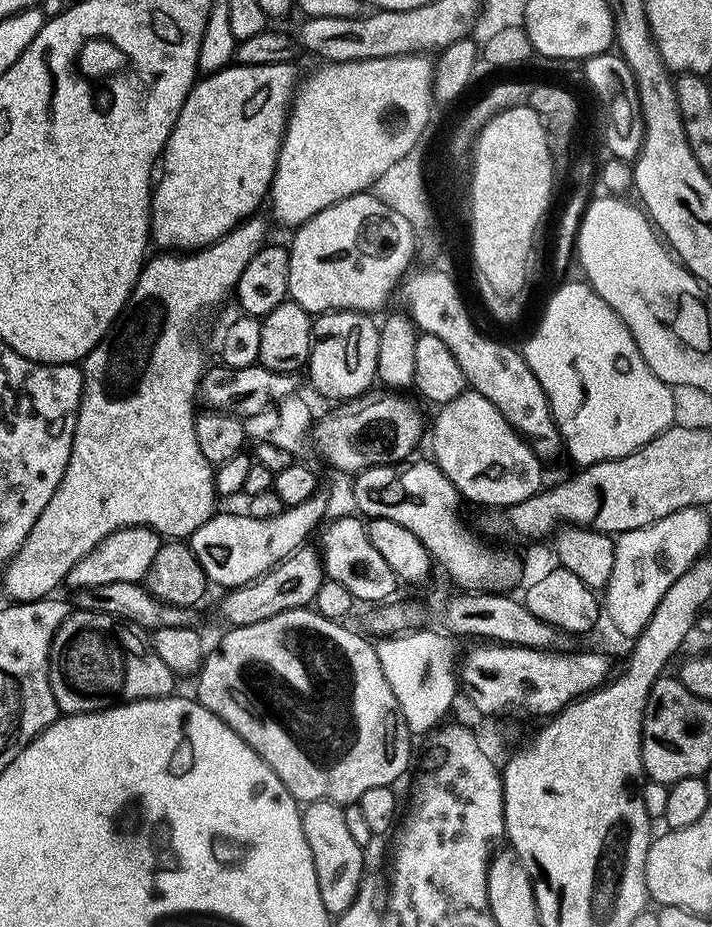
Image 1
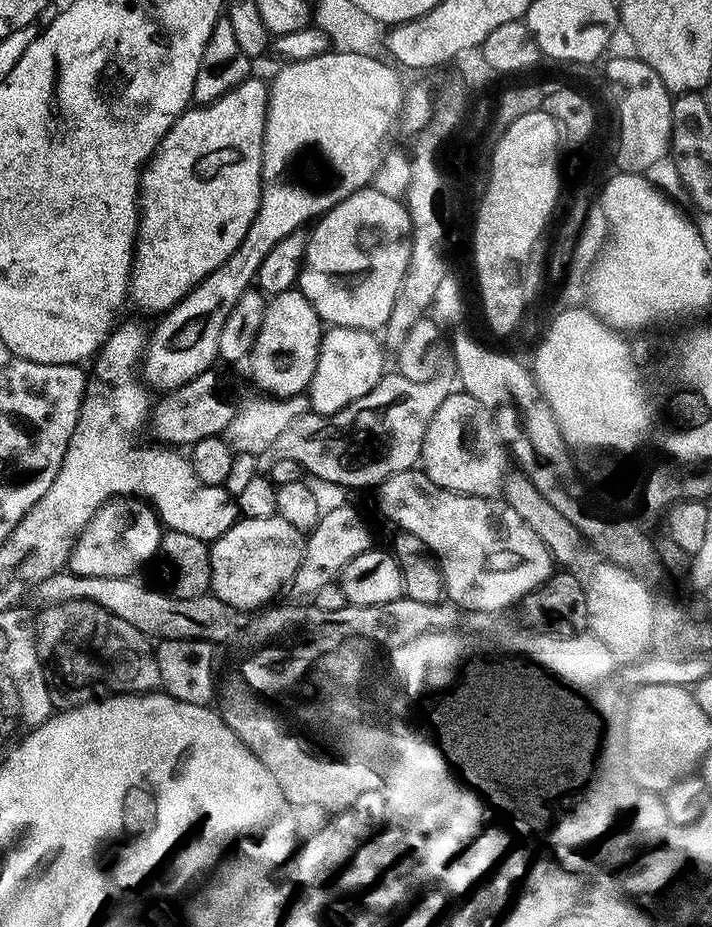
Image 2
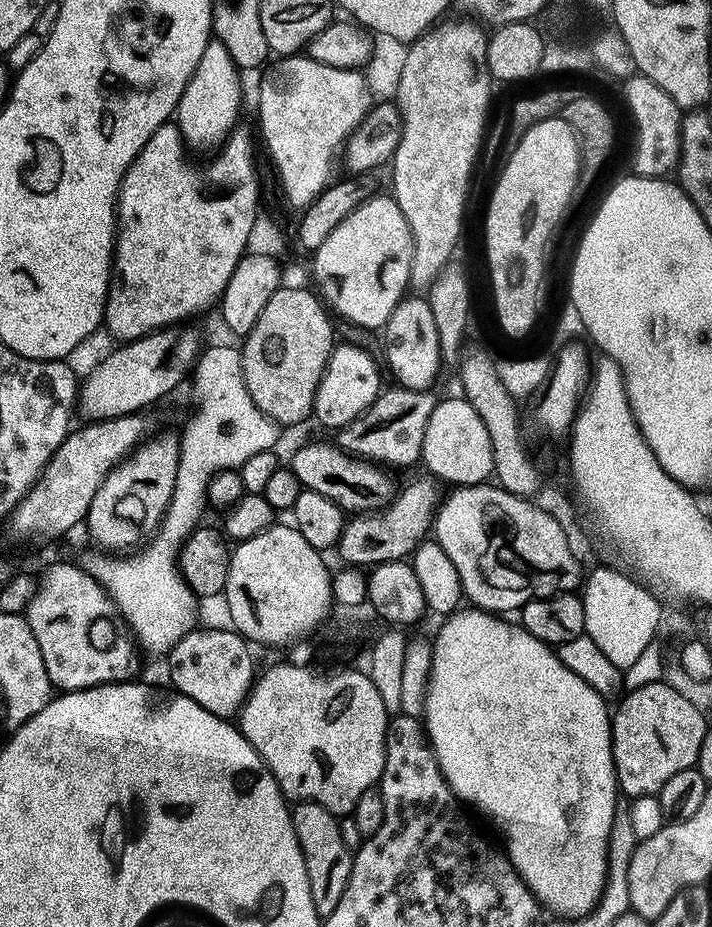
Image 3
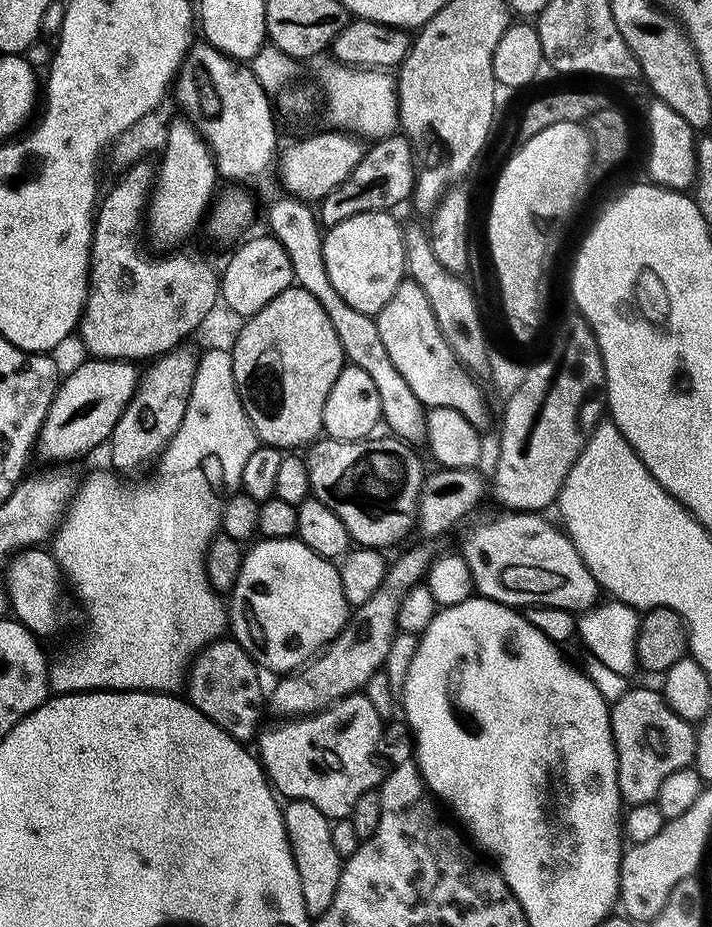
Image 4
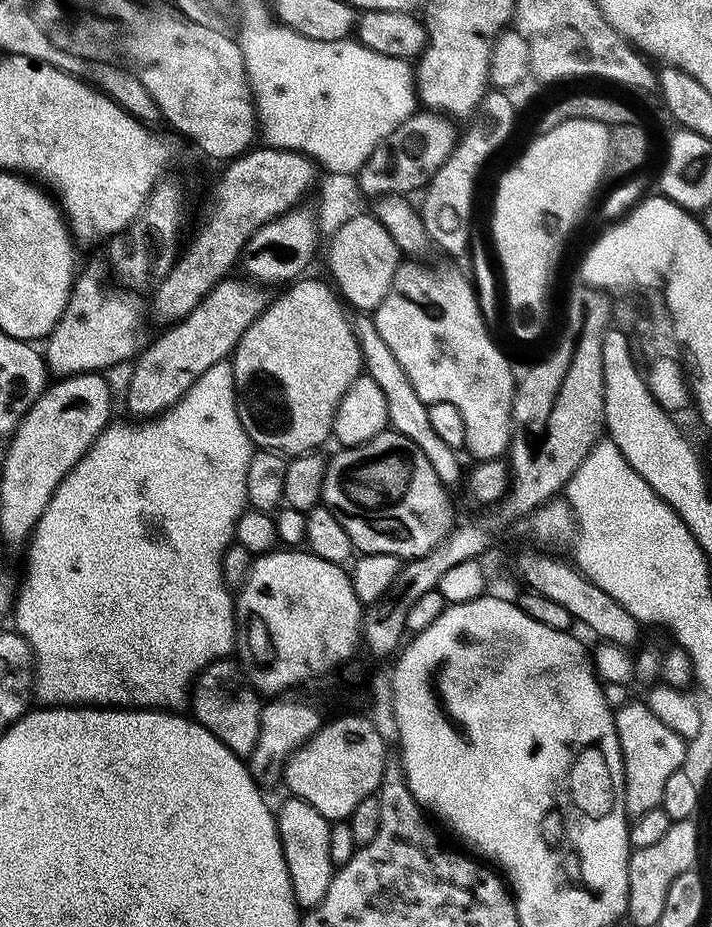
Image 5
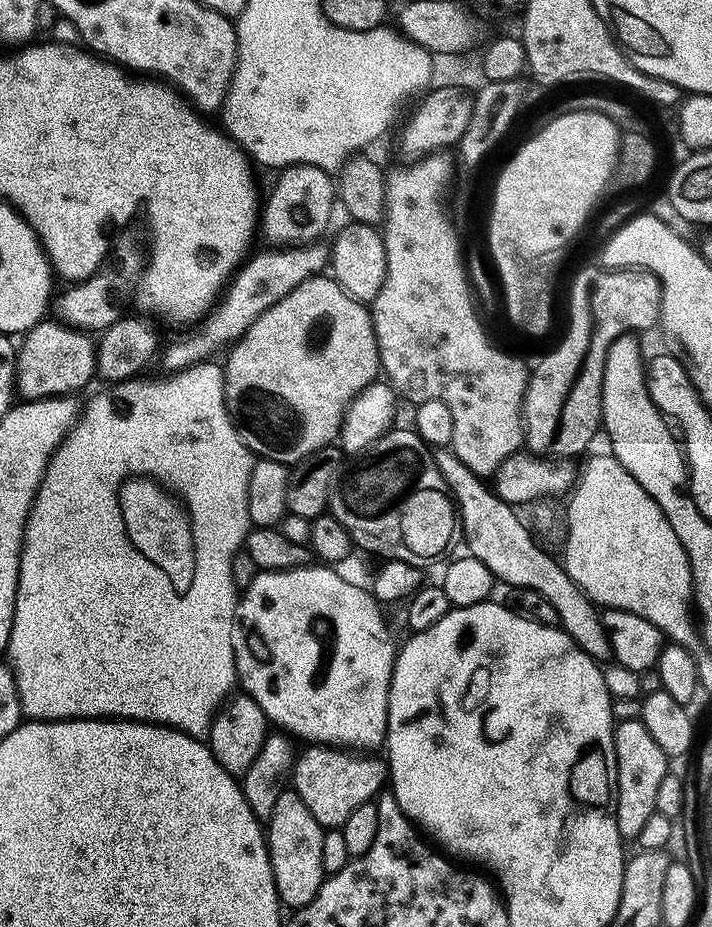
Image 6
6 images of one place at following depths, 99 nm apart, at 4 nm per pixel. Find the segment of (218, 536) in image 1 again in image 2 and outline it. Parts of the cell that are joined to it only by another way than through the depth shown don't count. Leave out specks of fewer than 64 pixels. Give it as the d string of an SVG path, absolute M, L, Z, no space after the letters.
M284 514L237 520L226 534L211 541L211 591L235 608L255 610L271 605L277 599L275 596L296 579L296 571L304 558L304 541L301 529Z

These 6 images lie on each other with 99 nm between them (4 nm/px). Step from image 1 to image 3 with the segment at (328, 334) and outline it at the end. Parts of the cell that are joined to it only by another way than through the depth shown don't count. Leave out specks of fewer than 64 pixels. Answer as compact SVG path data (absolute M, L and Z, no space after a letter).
M337 343L333 347L312 403L314 420L332 428L331 430L339 430L354 422L354 418L358 418L358 414L365 412L382 391L380 368L376 365L375 358L366 349L360 348L364 346L359 343L343 343Z

